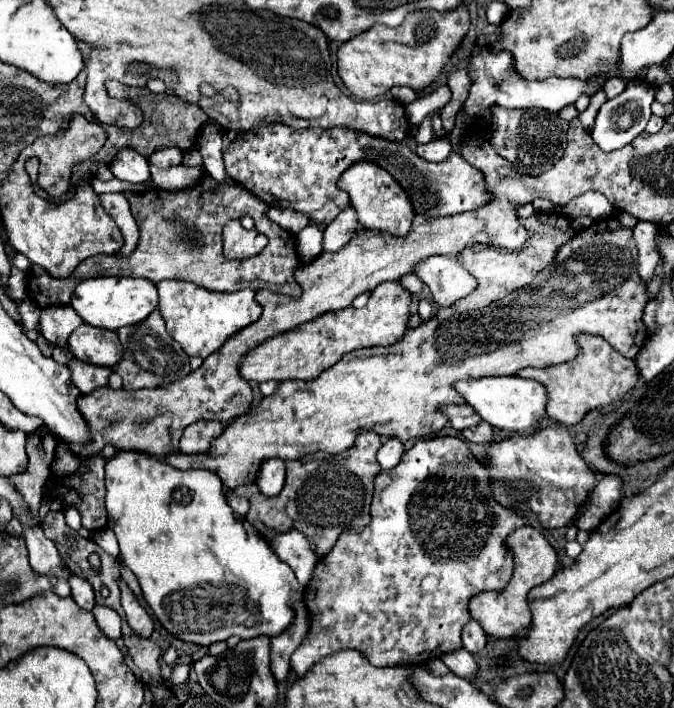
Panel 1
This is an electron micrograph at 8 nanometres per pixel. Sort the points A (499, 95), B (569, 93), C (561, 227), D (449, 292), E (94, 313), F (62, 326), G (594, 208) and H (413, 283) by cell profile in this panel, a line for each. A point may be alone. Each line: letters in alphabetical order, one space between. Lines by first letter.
A B
C
D
E
F
G
H

